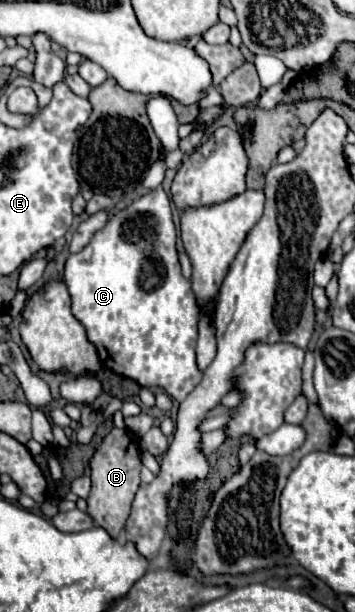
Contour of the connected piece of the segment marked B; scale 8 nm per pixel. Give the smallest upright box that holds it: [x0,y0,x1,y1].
[87,428,141,538]

